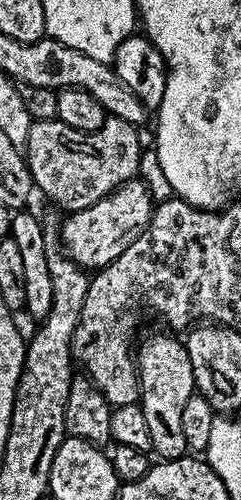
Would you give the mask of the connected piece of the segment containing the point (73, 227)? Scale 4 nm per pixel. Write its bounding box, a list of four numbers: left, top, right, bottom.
[60,180,155,272]

